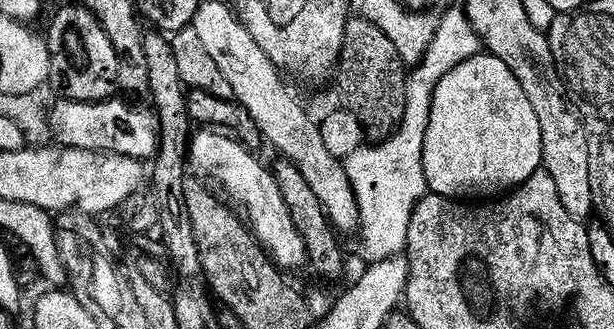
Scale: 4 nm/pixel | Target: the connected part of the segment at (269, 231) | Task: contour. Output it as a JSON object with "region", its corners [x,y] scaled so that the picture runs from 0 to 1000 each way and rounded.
{"region":[[[329,386],[314,407],[309,432],[306,514],[324,544],[350,565],[362,562],[360,584],[399,650],[407,705],[454,818],[485,818],[500,802],[495,726],[489,726],[489,702],[482,702],[482,678],[476,678],[476,653],[469,653],[469,617],[463,617],[463,593],[456,593],[445,523],[420,474],[415,456],[397,447],[373,404]]]}

